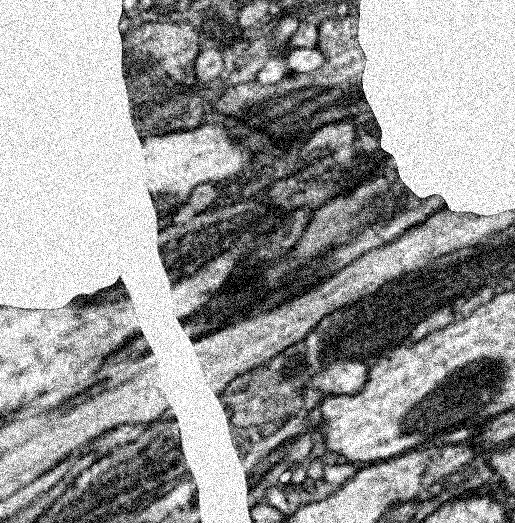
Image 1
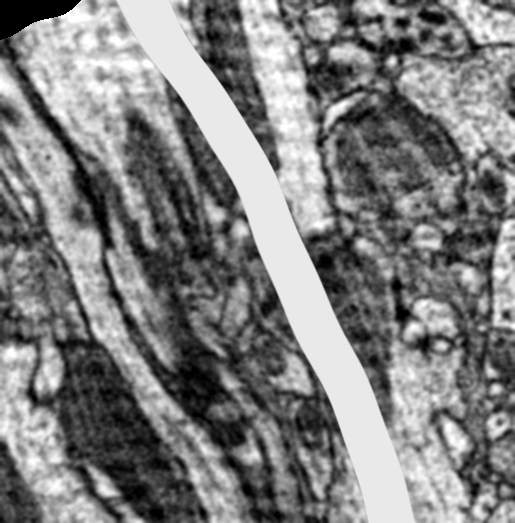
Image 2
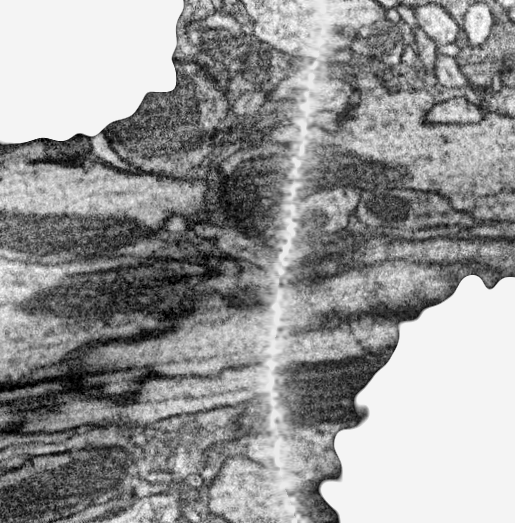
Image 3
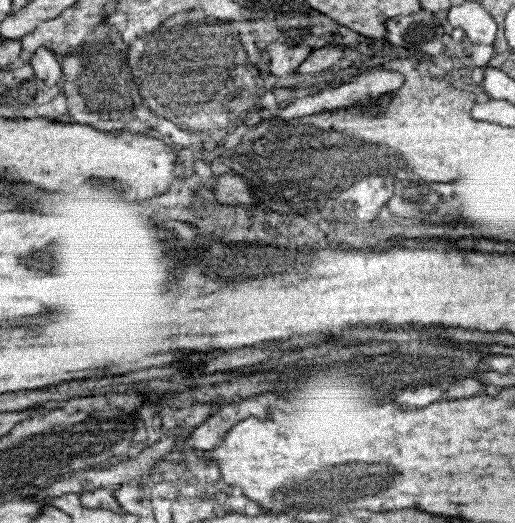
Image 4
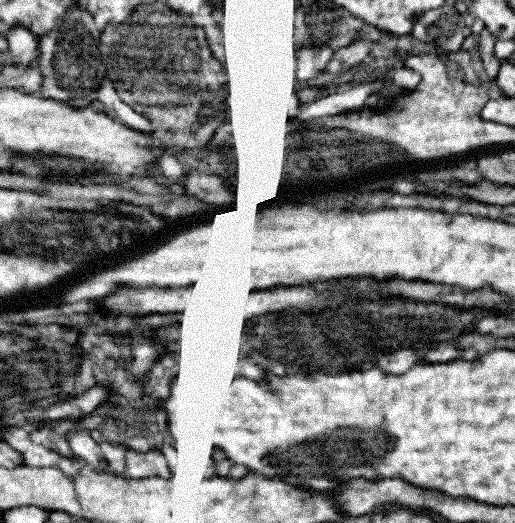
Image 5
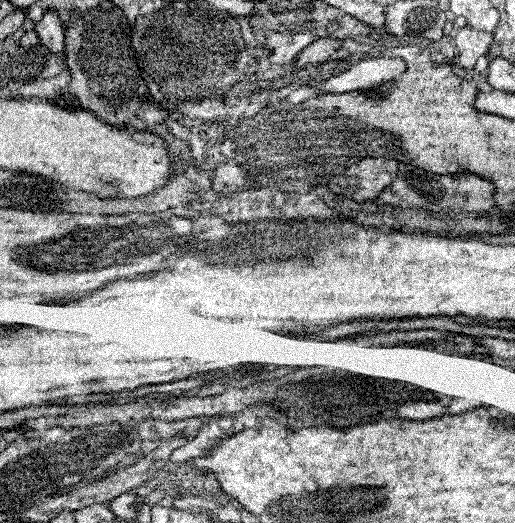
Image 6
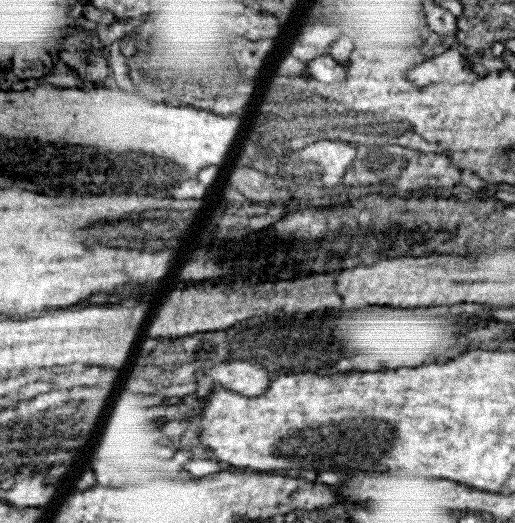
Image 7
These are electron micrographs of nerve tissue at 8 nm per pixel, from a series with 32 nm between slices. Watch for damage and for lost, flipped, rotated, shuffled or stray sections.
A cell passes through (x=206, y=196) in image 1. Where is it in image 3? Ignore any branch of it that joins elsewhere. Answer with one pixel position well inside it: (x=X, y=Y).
(x=176, y=225)

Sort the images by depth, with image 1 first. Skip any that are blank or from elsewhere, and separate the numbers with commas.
1, 7, 2, 3, 5, 4, 6

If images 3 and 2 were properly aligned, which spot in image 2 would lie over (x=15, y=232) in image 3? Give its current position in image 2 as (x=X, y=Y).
(x=228, y=56)

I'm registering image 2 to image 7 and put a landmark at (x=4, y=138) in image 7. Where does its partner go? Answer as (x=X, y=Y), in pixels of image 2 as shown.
(x=240, y=19)

